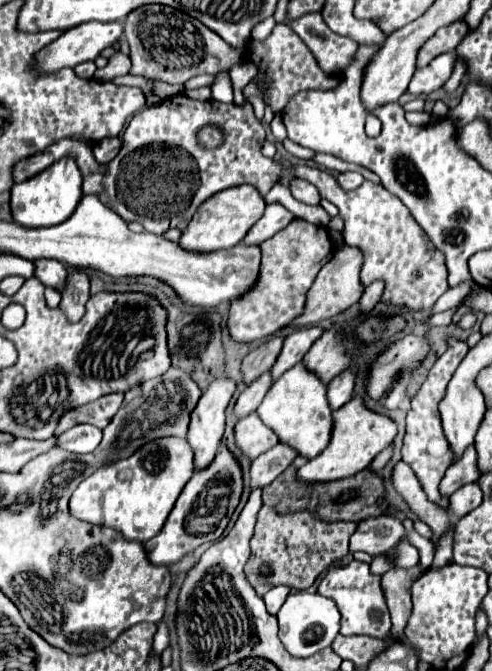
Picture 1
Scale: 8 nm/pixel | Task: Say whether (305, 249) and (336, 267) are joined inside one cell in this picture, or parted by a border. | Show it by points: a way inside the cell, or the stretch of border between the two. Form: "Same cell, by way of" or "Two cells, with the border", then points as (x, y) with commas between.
Two cells, with the border (287, 329), (287, 326), (302, 314), (307, 292), (314, 284), (320, 269), (333, 257), (334, 249)

